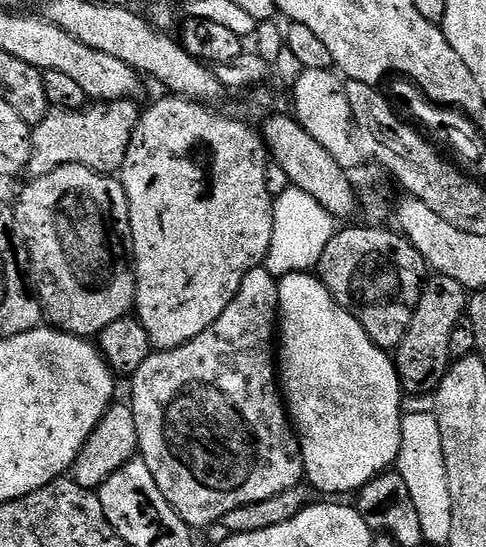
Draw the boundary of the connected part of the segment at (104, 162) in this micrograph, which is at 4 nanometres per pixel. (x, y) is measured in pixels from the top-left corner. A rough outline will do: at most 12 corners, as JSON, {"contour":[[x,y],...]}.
{"contour":[[123,98],[49,109],[27,173],[115,175],[141,107]]}

